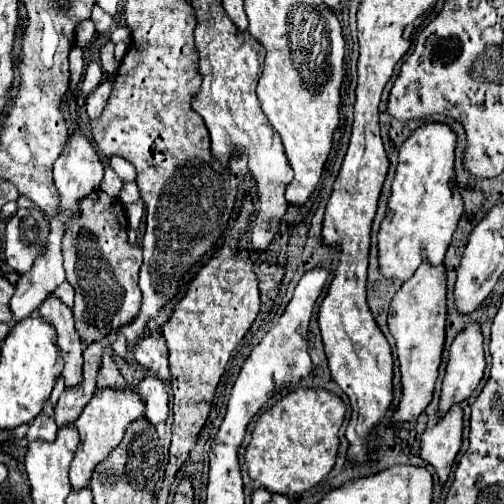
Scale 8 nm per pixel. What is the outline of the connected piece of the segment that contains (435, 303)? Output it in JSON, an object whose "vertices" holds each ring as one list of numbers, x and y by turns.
{"vertices":[[423,261,413,277,407,279,395,293,387,315,387,325,391,335,395,337,403,383,403,397,397,413,393,415,393,421,409,421,421,415,431,403,433,389,439,377,447,325,447,267,433,267,429,265,429,261]]}

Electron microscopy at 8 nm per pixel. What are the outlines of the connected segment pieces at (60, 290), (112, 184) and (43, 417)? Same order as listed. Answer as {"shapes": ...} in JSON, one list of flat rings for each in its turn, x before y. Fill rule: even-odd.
{"shapes":[[[65,281,65,283,61,283,57,289,55,289,55,293,57,293,57,297,59,299,63,299,63,303,67,303,69,307,73,307,73,297,75,297,75,291,73,291,73,287]],[[105,167,105,177,101,183,101,189,107,191,107,195,111,195,111,197,117,197,121,191,121,179,117,177,117,173,111,167]],[[51,403,45,405,45,411,41,411,41,415,37,415,37,419,33,419,29,431,27,431,27,441,45,441,45,443,53,443,57,439,57,423,53,419,53,407]]]}

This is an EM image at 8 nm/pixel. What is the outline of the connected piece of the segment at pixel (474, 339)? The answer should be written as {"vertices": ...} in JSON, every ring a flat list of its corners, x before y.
{"vertices":[[473,321,467,323,465,329,461,329,451,343,439,415,445,415,451,405,463,403,483,379,483,371,485,371,483,333,481,323]]}

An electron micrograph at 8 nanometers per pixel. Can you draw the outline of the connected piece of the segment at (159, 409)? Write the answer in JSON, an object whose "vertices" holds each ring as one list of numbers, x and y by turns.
{"vertices":[[145,377,141,383,141,399,147,405,147,421,157,427,161,423,167,421,169,417,169,393,167,393,167,385,157,379,157,377]]}

